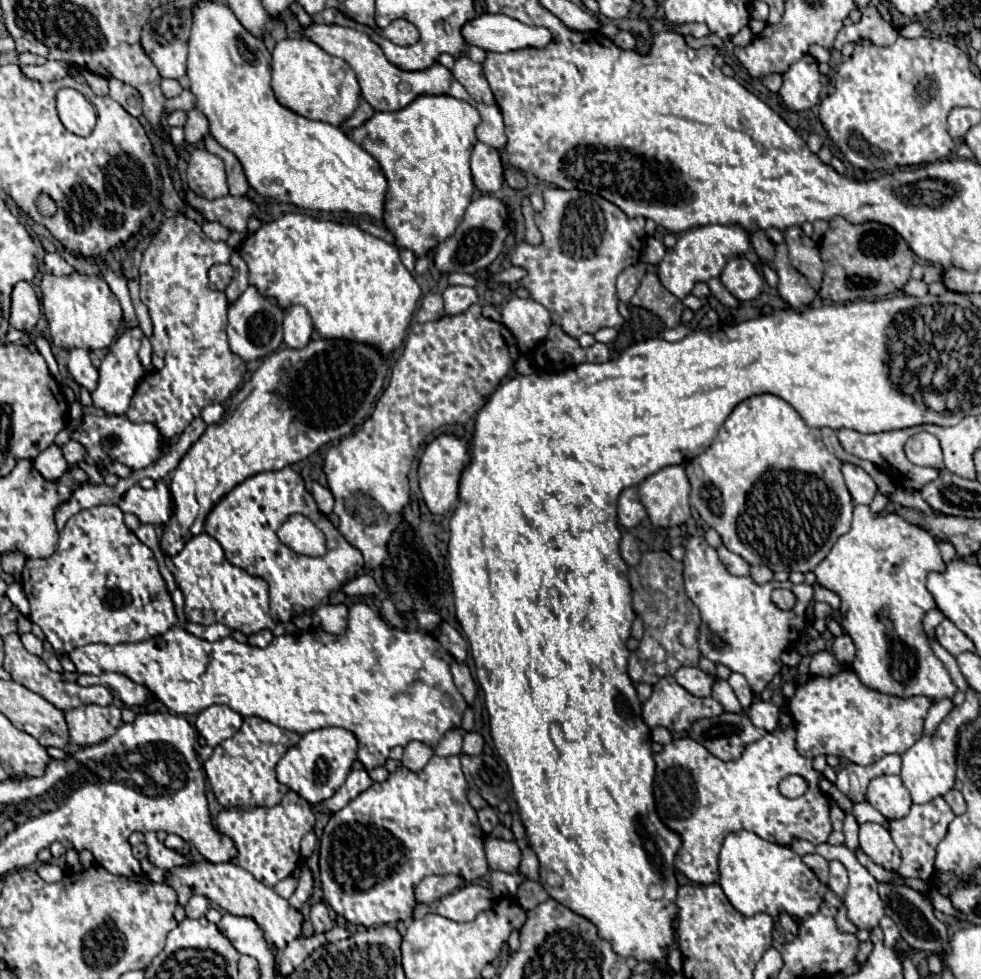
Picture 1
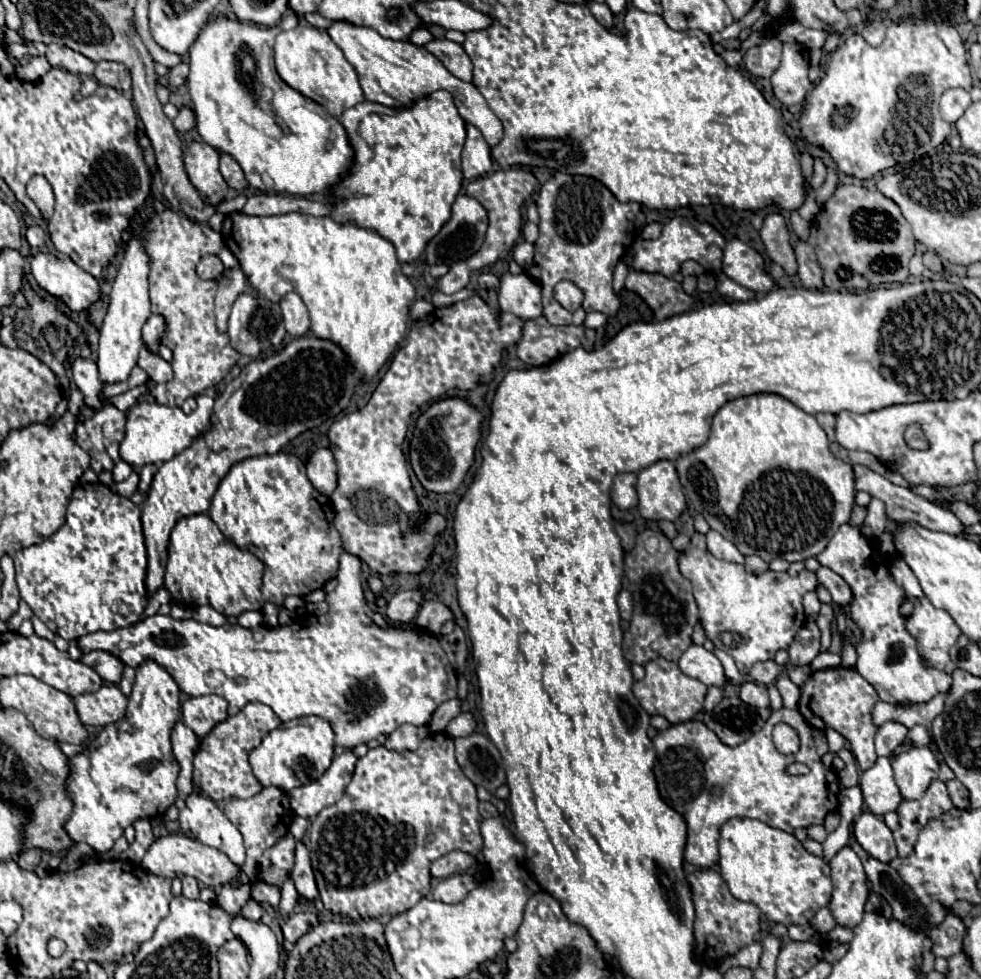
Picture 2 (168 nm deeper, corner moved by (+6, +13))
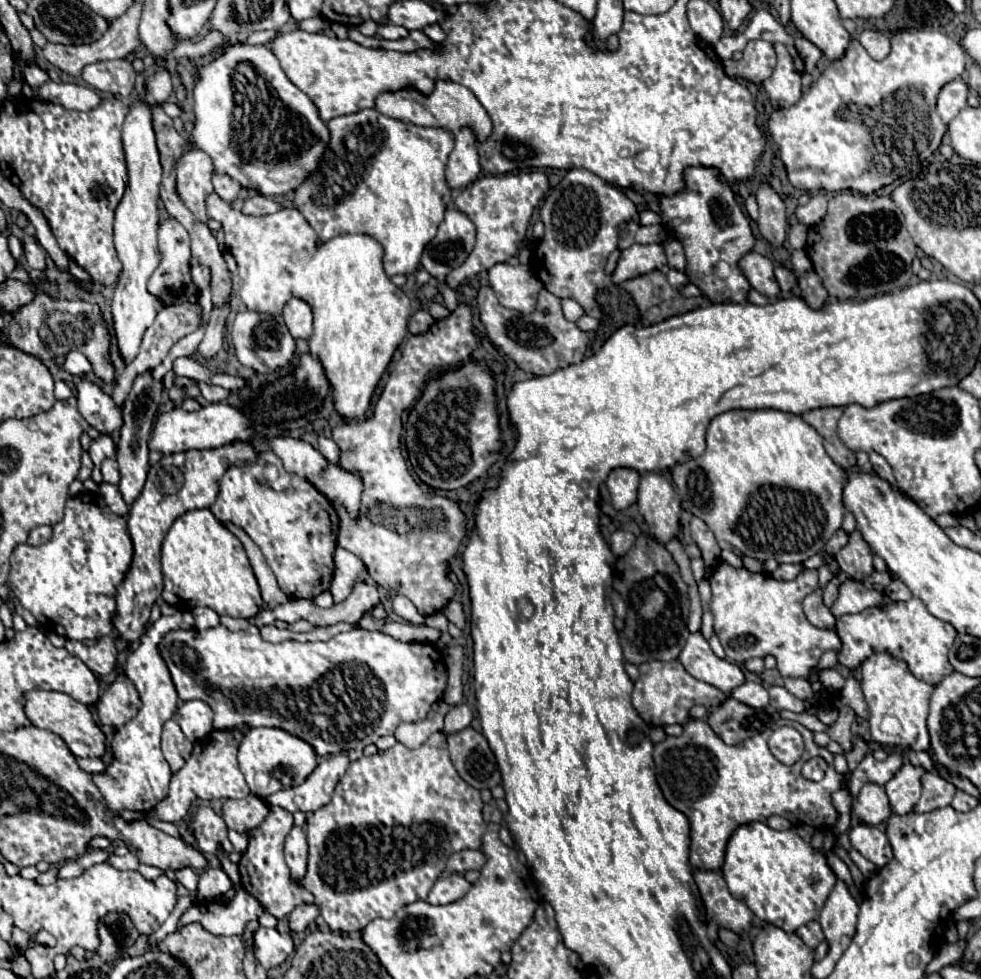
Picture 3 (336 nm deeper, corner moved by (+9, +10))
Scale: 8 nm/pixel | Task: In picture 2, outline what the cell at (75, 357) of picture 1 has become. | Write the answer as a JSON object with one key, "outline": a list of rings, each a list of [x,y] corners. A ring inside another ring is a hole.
{"outline":[[[77,357],[73,363],[73,381],[83,393],[83,401],[87,407],[99,409],[101,405],[105,405],[105,399],[101,395],[103,381],[99,379],[99,371],[93,361],[85,361]]]}

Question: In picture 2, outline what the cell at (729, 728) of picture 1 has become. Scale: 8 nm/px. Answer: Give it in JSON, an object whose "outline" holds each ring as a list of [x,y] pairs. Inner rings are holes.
{"outline":[[[723,697],[713,711],[701,713],[699,719],[715,731],[725,745],[731,747],[747,741],[765,725],[759,711],[743,703],[739,697]]]}

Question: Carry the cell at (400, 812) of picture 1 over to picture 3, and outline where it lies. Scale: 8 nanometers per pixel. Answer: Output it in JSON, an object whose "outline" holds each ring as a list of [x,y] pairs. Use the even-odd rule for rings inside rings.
{"outline":[[[434,732],[416,750],[396,744],[384,754],[362,756],[350,762],[330,804],[306,814],[306,818],[310,850],[308,872],[302,886],[314,894],[324,922],[336,932],[364,930],[374,918],[392,918],[402,906],[426,900],[434,882],[444,872],[448,854],[466,848],[480,850],[486,832],[480,792],[458,776],[450,762],[448,742],[442,732]]]}

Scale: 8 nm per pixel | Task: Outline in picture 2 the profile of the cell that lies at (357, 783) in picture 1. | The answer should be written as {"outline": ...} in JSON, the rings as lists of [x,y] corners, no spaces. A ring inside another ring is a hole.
{"outline":[[[345,749],[341,755],[333,757],[331,767],[317,781],[287,791],[293,813],[311,819],[321,809],[339,801],[347,785],[345,773],[351,775],[351,769],[355,769],[355,761],[357,757],[353,755],[353,751]]]}

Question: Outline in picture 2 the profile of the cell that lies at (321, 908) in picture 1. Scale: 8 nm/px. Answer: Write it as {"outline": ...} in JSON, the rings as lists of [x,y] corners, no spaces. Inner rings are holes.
{"outline":[[[297,841],[295,847],[295,867],[293,867],[293,883],[299,891],[299,895],[303,895],[305,899],[313,901],[317,899],[319,891],[315,887],[315,877],[313,877],[313,869],[309,863],[309,853],[303,841]]]}

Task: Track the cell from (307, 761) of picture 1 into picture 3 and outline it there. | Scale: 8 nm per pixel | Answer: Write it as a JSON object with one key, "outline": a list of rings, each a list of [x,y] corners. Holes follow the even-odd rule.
{"outline":[[[250,728],[238,750],[238,764],[252,794],[266,798],[282,788],[302,784],[318,766],[318,756],[308,742],[282,728]]]}

